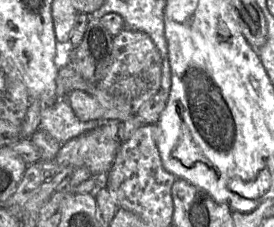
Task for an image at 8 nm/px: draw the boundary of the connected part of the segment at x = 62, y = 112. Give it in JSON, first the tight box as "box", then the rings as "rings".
{"box":[39,96,101,146],"rings":[[[68,96],[52,106],[43,106],[39,128],[47,131],[61,146],[69,140],[96,128],[101,122],[79,120],[71,108]]]}

